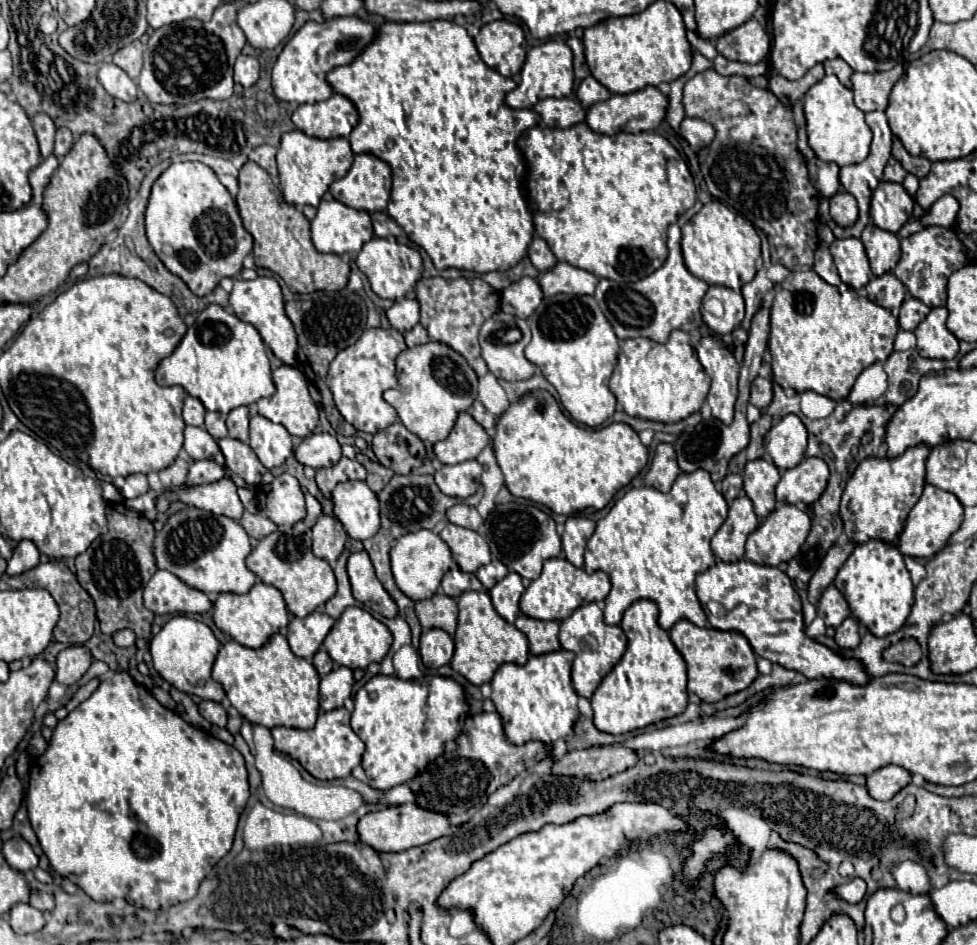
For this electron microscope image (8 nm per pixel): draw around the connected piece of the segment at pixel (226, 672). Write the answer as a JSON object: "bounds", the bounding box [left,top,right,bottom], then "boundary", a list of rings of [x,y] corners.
{"bounds":[213,634,319,730],"boundary":[[[273,634],[261,648],[245,648],[235,640],[221,646],[213,664],[213,680],[219,682],[231,706],[253,724],[265,728],[287,726],[311,730],[319,714],[319,674],[315,666],[297,658],[283,634]]]}

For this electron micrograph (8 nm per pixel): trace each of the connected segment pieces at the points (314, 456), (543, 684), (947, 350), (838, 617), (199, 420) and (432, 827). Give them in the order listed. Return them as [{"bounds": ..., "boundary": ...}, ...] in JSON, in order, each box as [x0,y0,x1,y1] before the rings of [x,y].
[{"bounds":[295,432,341,470],"boundary":[[[319,432],[303,438],[301,444],[295,448],[295,456],[301,464],[317,470],[325,466],[335,466],[341,458],[341,446],[335,436]]]},{"bounds":[491,650,579,744],"boundary":[[[557,650],[541,656],[531,656],[525,666],[503,664],[495,672],[491,680],[493,704],[501,714],[505,736],[511,744],[525,744],[531,740],[553,744],[555,740],[571,734],[575,722],[579,720],[579,696],[571,682],[573,658],[573,652]]]},{"bounds":[915,308,959,360],"boundary":[[[933,308],[927,318],[915,328],[917,352],[923,358],[951,360],[959,352],[959,340],[947,330],[947,308]]]},{"bounds":[817,584,849,628],"boundary":[[[831,584],[825,588],[825,592],[821,594],[821,600],[817,604],[817,614],[823,618],[823,622],[827,626],[833,626],[837,628],[849,614],[849,606],[847,606],[847,600],[845,596]]]},{"bounds":[183,396,205,426],"boundary":[[[187,396],[185,398],[185,406],[183,406],[185,424],[203,426],[203,418],[205,418],[205,406],[201,404],[201,400],[197,400],[193,396]]]},{"bounds":[357,804,457,852],"boundary":[[[401,804],[401,806],[385,806],[381,810],[365,814],[357,822],[357,834],[359,840],[367,846],[371,846],[377,852],[403,852],[413,846],[427,844],[435,838],[441,838],[445,834],[455,832],[457,826],[451,826],[447,816],[443,814],[429,814],[429,810],[421,810],[413,804]]]}]

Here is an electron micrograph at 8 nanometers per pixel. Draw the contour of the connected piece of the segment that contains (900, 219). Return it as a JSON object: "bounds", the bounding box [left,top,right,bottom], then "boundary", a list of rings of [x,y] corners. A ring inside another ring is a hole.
{"bounds":[869,182,913,232],"boundary":[[[881,182],[871,198],[869,216],[881,230],[899,232],[913,212],[913,198],[901,184]]]}

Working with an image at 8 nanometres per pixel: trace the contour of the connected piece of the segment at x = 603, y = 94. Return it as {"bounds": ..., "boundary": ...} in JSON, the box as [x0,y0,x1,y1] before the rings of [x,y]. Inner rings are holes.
{"bounds":[577,76,611,110],"boundary":[[[587,76],[581,84],[579,84],[579,88],[577,88],[577,98],[579,98],[579,102],[581,102],[581,106],[587,110],[587,108],[591,108],[593,104],[597,104],[597,102],[603,102],[603,100],[607,100],[611,96],[611,92],[603,86],[603,84],[599,84],[593,76]]]}

